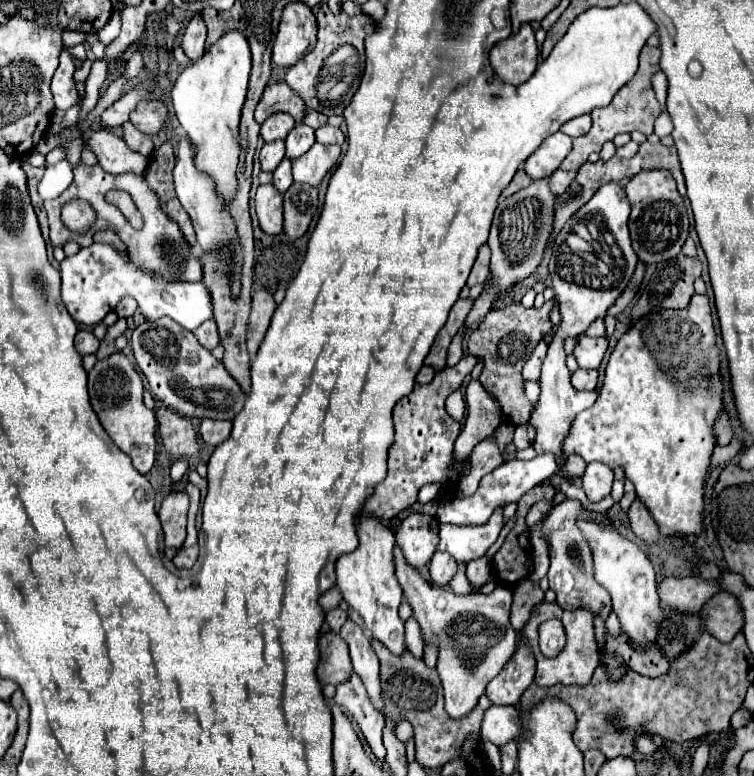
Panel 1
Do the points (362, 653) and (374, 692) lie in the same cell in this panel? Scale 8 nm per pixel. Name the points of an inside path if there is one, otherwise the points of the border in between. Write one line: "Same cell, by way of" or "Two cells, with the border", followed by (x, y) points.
Same cell, by way of (371, 672)

